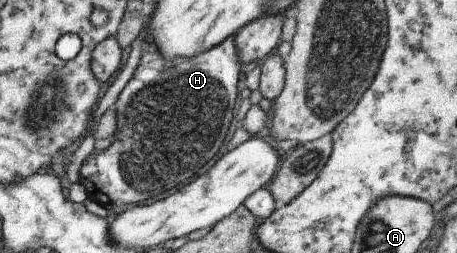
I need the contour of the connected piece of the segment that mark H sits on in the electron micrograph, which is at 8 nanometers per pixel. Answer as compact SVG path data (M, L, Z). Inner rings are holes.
M235 36L223 41L206 53L193 58L164 58L153 40L147 43L140 65L128 81L114 107L117 111L117 128L114 141L101 152L93 152L84 159L79 171L79 183L84 185L87 197L100 205L122 207L148 201L160 193L176 189L184 181L196 177L202 167L216 157L226 139L234 105L238 99L240 66Z

